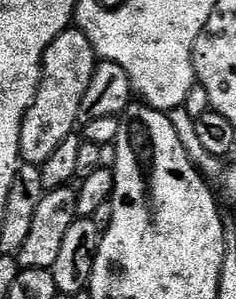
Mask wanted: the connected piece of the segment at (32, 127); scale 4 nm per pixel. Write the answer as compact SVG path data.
M69 28L49 44L43 57L43 79L39 82L39 91L21 124L19 157L26 165L42 166L53 152L57 152L61 140L76 133L80 125L81 100L85 100L96 65L95 50L80 30Z

